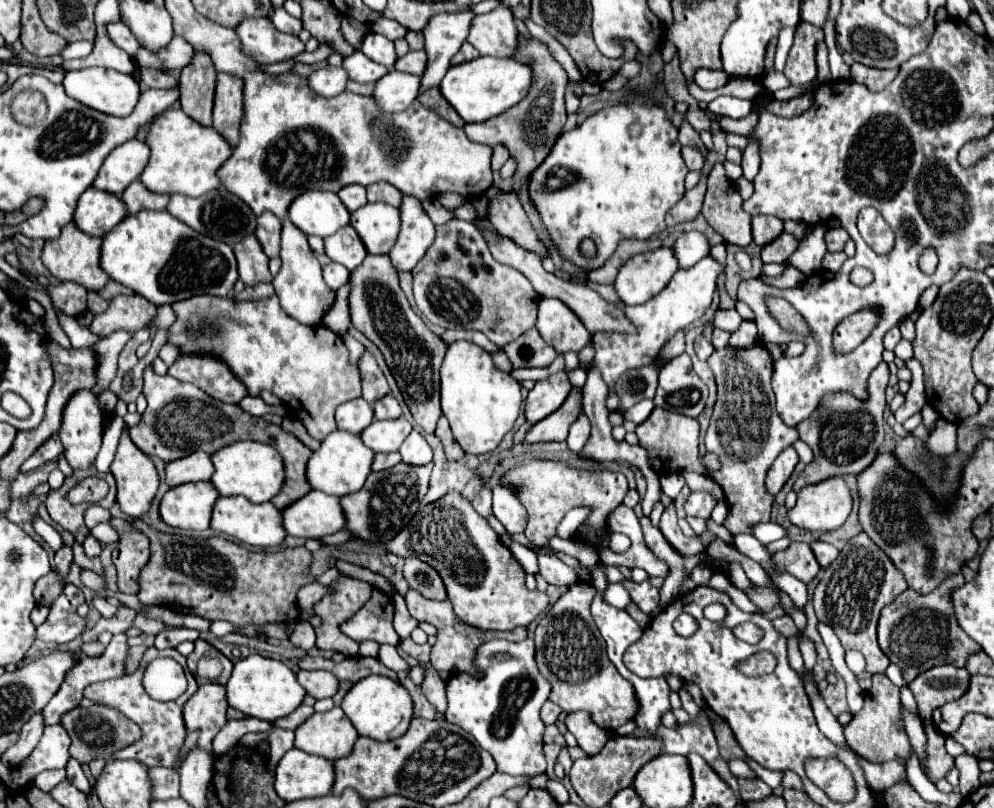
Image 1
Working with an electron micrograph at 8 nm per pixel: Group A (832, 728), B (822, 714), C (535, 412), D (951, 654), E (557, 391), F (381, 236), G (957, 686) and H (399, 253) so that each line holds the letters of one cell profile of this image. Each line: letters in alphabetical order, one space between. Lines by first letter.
A B
C E
D
F
G
H

